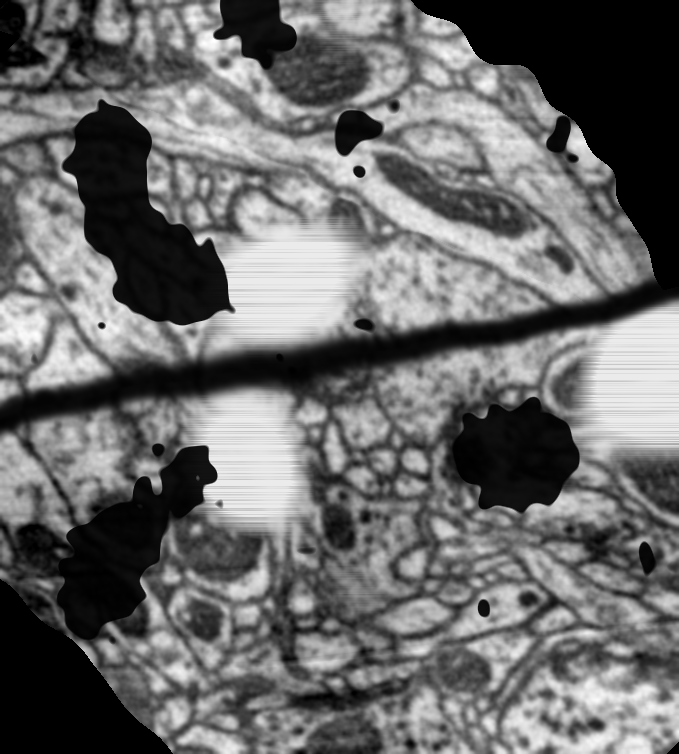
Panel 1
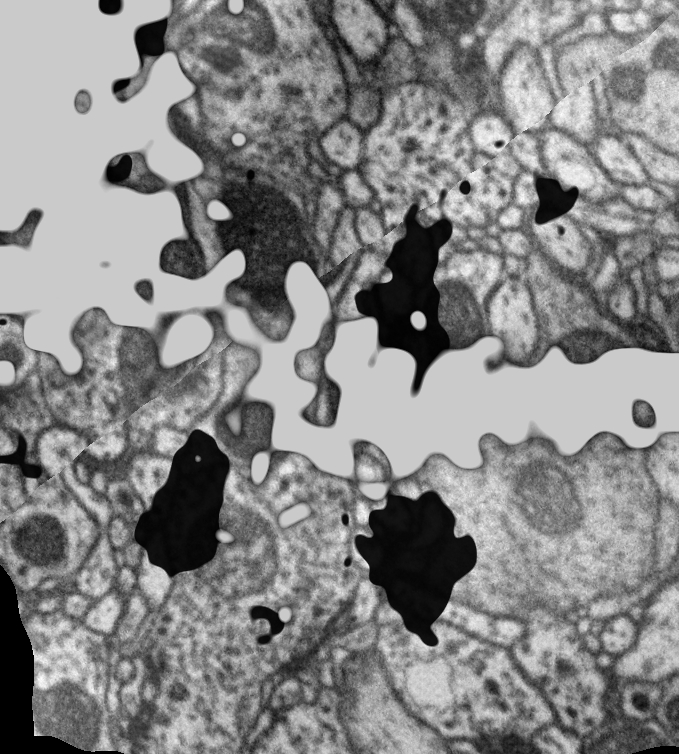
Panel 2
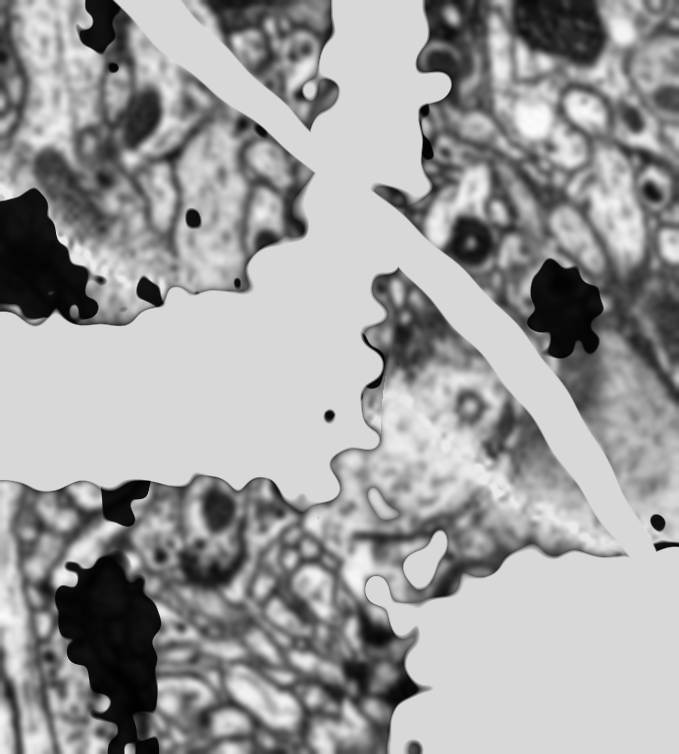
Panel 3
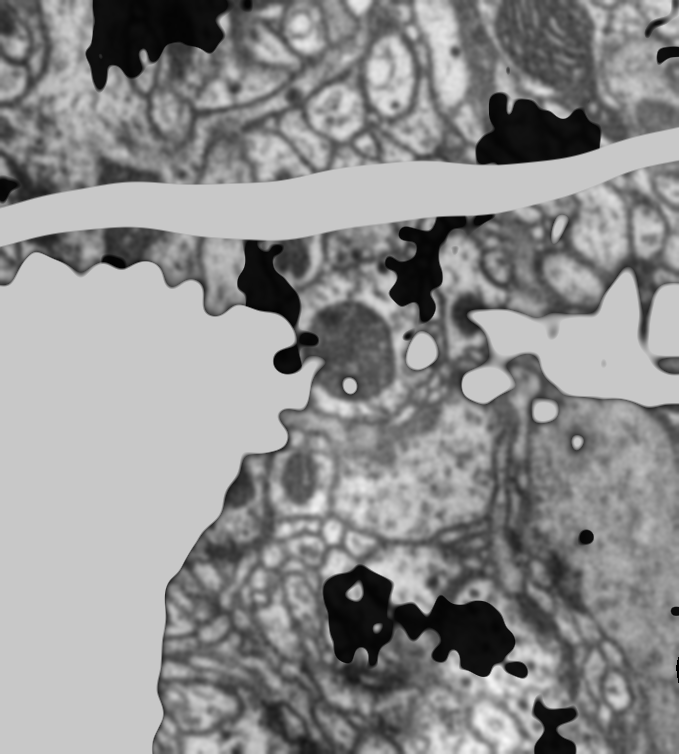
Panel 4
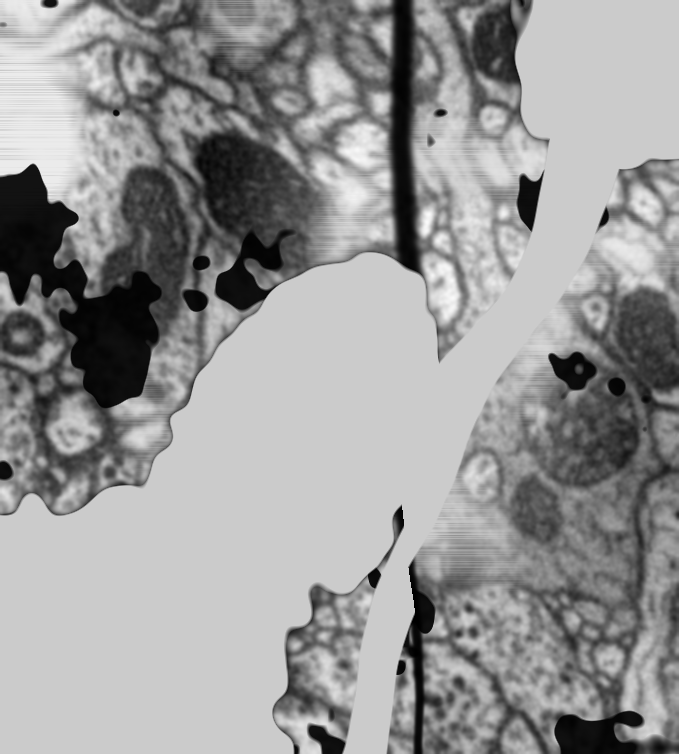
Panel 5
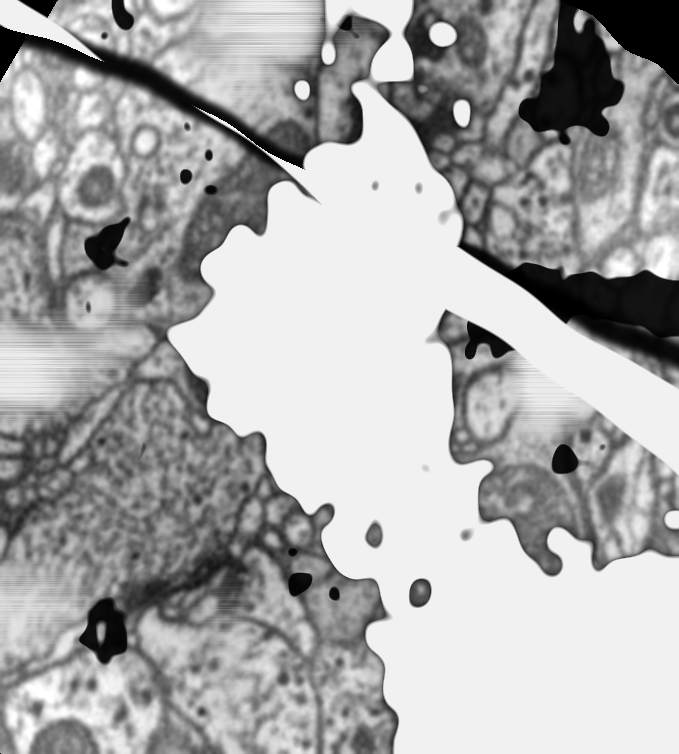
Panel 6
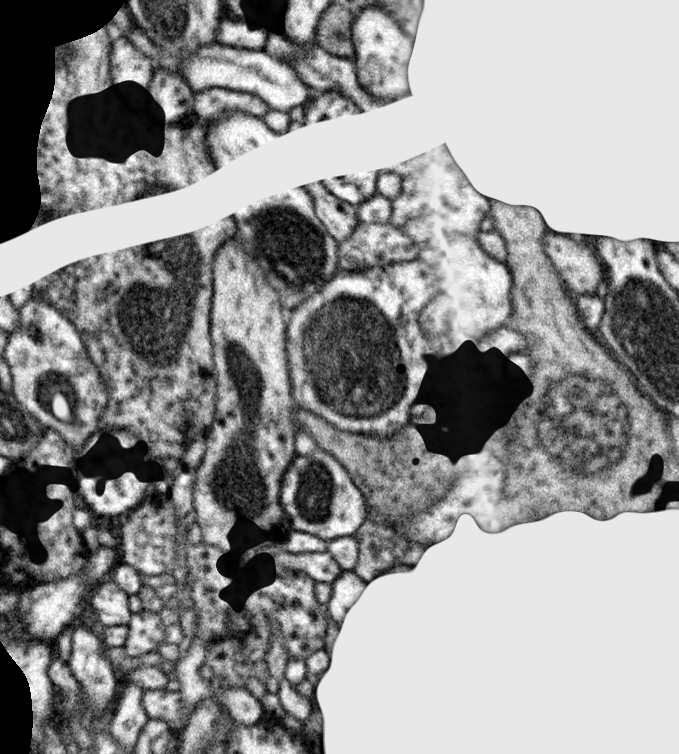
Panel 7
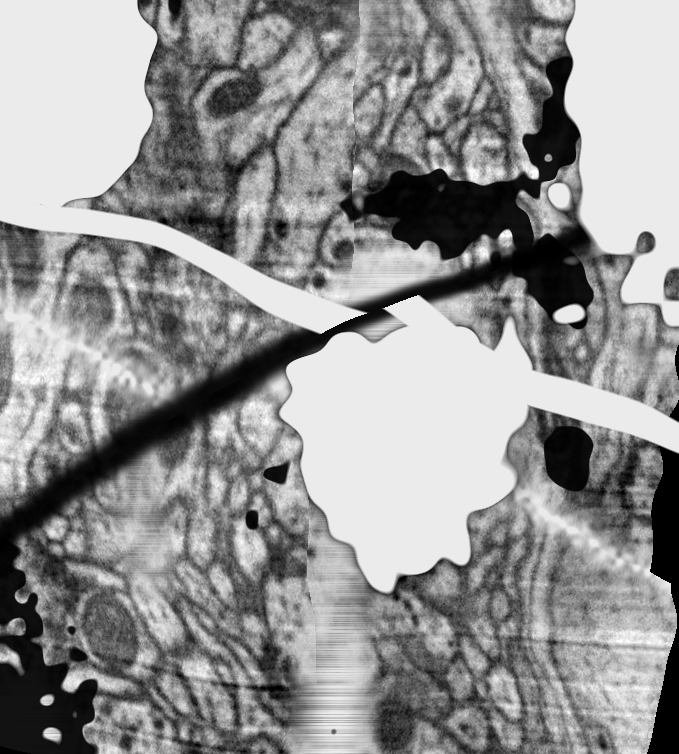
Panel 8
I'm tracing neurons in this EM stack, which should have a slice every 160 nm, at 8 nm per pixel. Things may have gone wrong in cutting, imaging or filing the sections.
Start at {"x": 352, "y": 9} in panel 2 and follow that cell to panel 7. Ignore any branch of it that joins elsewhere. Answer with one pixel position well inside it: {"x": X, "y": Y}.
{"x": 384, "y": 56}

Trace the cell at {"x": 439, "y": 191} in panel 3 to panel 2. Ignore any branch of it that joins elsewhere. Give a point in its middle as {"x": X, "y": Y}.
{"x": 514, "y": 326}

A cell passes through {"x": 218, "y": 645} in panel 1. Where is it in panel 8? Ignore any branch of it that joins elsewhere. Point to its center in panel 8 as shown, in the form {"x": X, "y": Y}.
{"x": 73, "y": 429}

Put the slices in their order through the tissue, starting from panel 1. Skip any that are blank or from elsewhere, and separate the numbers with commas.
1, 8, 3, 4, 7, 5, 6, 2

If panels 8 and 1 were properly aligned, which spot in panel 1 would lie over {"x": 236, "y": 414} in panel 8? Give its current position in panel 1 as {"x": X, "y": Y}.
{"x": 343, "y": 440}

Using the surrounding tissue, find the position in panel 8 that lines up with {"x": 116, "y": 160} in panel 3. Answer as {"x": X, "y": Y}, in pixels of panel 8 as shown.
{"x": 236, "y": 108}

